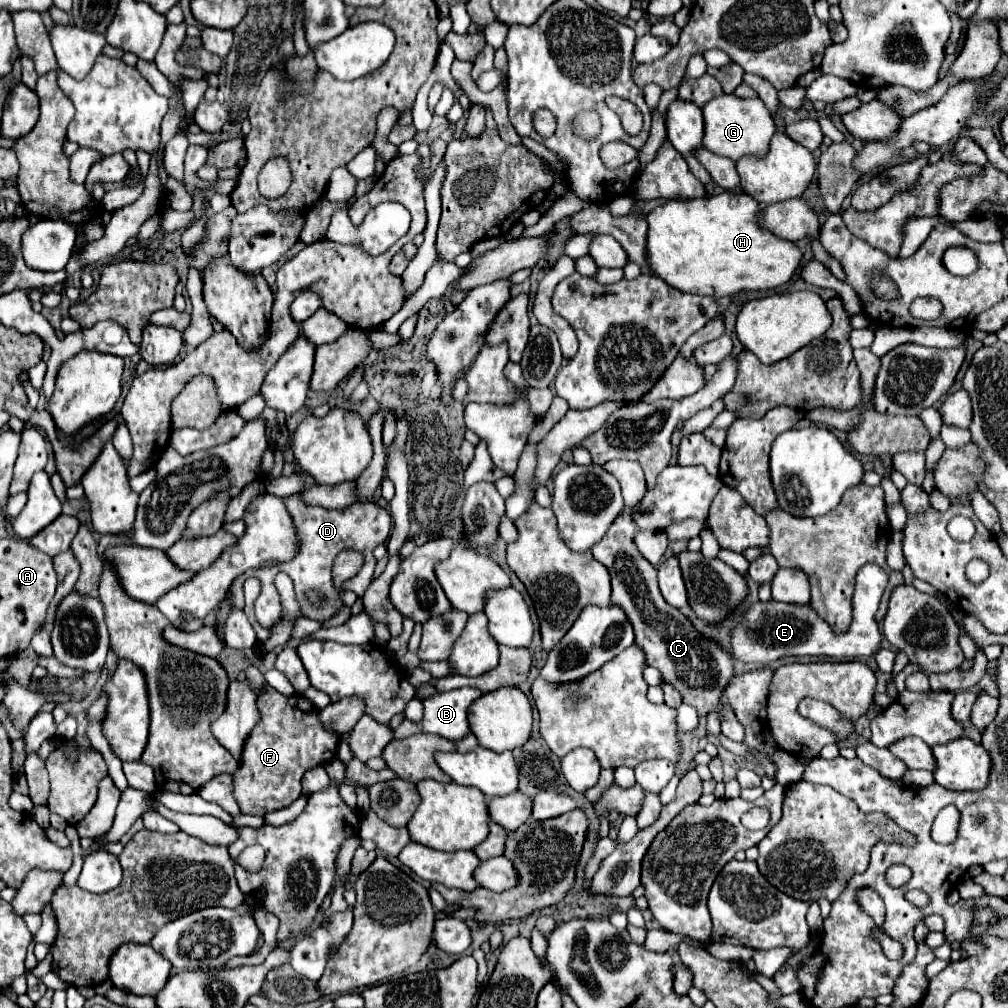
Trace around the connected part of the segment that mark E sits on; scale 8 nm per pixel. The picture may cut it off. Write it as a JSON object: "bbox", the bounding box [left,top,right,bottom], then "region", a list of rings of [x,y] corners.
{"bbox":[732,565,888,663],"region":[[[864,565],[856,577],[856,591],[852,601],[854,621],[846,633],[836,635],[828,623],[818,619],[810,605],[790,605],[790,603],[754,603],[744,615],[744,623],[738,623],[732,633],[734,655],[744,663],[768,663],[790,655],[824,655],[836,659],[860,659],[874,655],[882,645],[882,633],[874,621],[874,613],[888,585],[888,575],[878,565]]]}

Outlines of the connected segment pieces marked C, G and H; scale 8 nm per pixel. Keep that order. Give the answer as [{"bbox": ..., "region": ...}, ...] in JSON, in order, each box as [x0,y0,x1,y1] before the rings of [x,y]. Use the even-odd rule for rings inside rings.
[{"bbox":[592,509,734,715],"region":[[[624,509],[604,539],[592,547],[592,555],[610,571],[612,603],[626,611],[636,633],[636,645],[646,653],[648,665],[656,667],[664,681],[680,691],[684,703],[694,705],[700,715],[706,715],[710,709],[720,707],[720,697],[734,675],[732,659],[722,647],[698,635],[692,623],[676,607],[664,601],[654,565],[642,557],[634,543],[636,531],[636,523],[632,523],[630,513]]]},{"bbox":[704,95,776,161],"region":[[[722,95],[704,105],[704,147],[720,157],[730,157],[738,161],[742,157],[754,155],[764,157],[768,153],[768,143],[776,133],[774,119],[760,99],[738,99],[734,95]]]},{"bbox":[646,193,802,299],"region":[[[748,193],[712,195],[708,199],[666,201],[648,217],[646,259],[654,273],[668,285],[714,299],[738,291],[764,291],[790,281],[802,261],[802,251],[792,241],[766,231],[758,223],[762,205]]]}]

